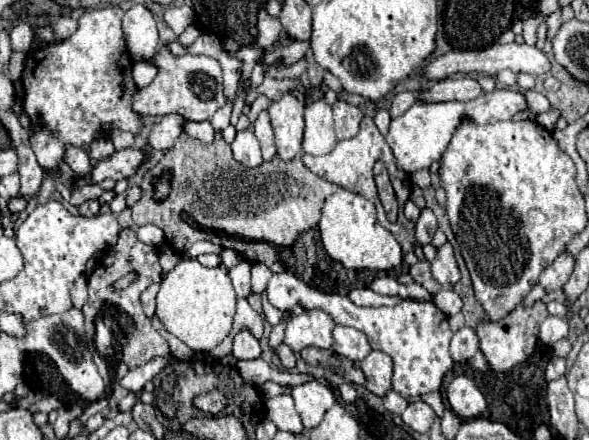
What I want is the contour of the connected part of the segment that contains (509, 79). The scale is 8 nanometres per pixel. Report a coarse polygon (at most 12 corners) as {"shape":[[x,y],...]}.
{"shape":[[502,71],[496,75],[498,83],[516,89],[518,73]]}

